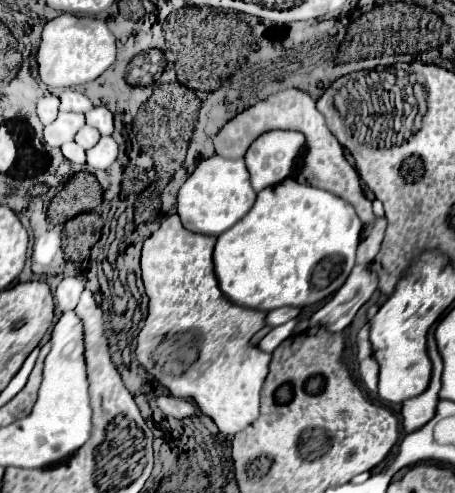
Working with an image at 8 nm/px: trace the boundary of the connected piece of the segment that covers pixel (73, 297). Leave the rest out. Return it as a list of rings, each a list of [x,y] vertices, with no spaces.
[[[63,278],[63,282],[57,286],[57,292],[55,292],[59,308],[63,312],[73,310],[77,306],[77,302],[79,302],[81,290],[83,290],[83,284],[77,278]]]

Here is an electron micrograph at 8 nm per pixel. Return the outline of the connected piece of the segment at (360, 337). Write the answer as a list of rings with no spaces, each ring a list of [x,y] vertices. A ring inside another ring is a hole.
[[[367,324],[357,334],[357,348],[359,348],[359,354],[357,354],[359,360],[365,360],[371,356],[371,342],[369,342],[369,326]]]

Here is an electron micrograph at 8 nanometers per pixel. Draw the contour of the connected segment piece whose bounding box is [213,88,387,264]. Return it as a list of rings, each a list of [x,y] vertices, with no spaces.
[[[289,88],[289,90],[277,92],[277,94],[261,100],[261,102],[257,102],[255,106],[243,110],[241,114],[237,114],[233,120],[229,120],[219,130],[219,134],[213,140],[215,142],[215,150],[217,150],[219,156],[225,156],[225,158],[243,158],[247,148],[255,142],[255,138],[259,138],[261,134],[271,132],[271,130],[297,130],[297,132],[305,134],[305,138],[307,138],[307,162],[303,162],[303,168],[297,174],[295,173],[288,177],[294,177],[299,183],[309,184],[309,186],[327,190],[331,194],[337,194],[339,198],[343,198],[349,204],[353,204],[355,212],[359,214],[359,218],[363,222],[373,222],[371,234],[357,248],[357,264],[369,264],[375,258],[375,254],[379,252],[379,246],[383,242],[385,228],[387,228],[385,216],[375,220],[377,216],[373,214],[371,200],[367,200],[361,194],[363,186],[361,186],[357,170],[347,162],[339,140],[327,128],[325,116],[317,110],[315,100],[309,94],[305,94],[301,90],[295,90],[295,88]]]

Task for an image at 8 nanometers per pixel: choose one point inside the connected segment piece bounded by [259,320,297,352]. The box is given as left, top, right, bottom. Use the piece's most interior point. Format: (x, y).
(277, 335)

